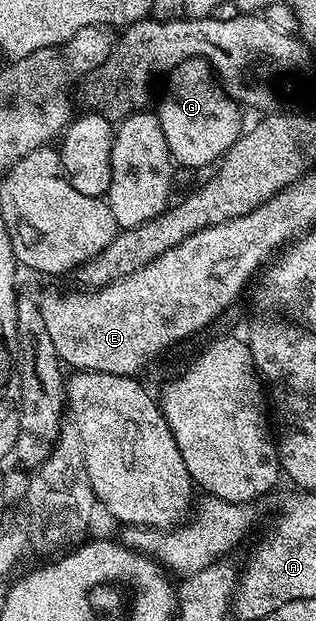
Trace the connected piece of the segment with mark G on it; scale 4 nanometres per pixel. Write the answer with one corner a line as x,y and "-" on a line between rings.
186,59
165,76
166,92
156,106
160,129
164,129
164,141
168,141
171,160
186,169
209,168
217,164
226,150
244,130
238,116
239,104
226,93
226,88
216,78
205,59

